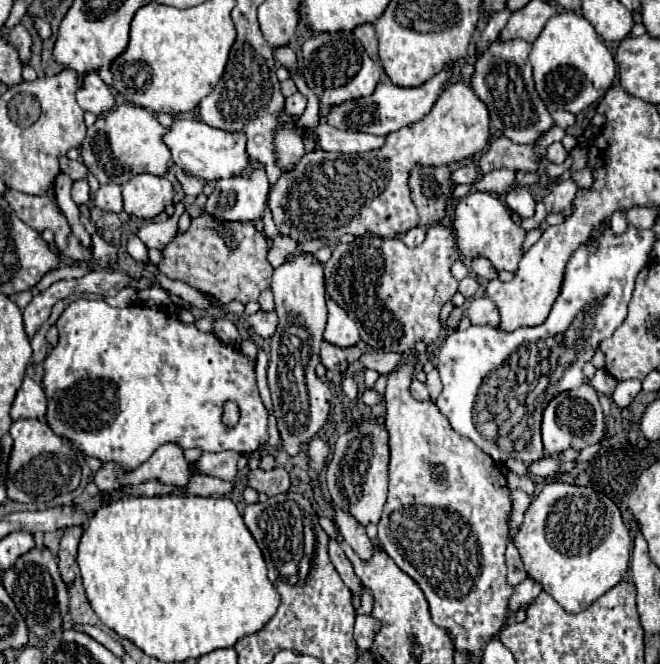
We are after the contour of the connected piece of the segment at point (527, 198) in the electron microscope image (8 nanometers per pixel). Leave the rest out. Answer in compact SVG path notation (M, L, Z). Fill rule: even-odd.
M514 186L510 192L508 192L508 198L506 198L506 204L508 208L518 214L520 218L532 218L534 216L534 198L532 194L528 192L528 188L524 186Z

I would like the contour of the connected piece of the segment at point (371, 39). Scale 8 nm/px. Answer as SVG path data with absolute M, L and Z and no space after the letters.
M362 24L362 26L354 28L354 36L362 42L366 54L368 54L372 60L378 60L378 40L376 40L374 26L372 26L372 24Z

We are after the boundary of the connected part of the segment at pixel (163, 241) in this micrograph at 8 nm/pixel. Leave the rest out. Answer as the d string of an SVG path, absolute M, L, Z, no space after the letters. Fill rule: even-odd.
M176 214L172 218L168 218L166 222L148 222L146 226L140 228L138 238L148 248L164 248L166 244L170 244L170 240L174 240L176 224L178 224Z

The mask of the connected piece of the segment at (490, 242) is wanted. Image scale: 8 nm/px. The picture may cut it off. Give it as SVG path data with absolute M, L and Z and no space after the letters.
M478 190L464 196L454 212L454 232L456 232L456 246L462 256L464 250L476 250L476 256L478 254L486 256L498 272L500 270L516 272L518 262L522 258L522 240L526 232L512 220L508 208L496 196Z

